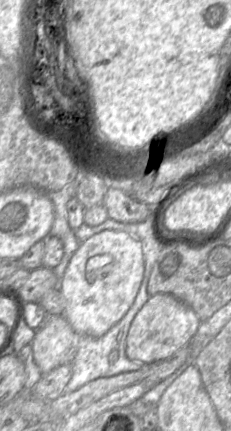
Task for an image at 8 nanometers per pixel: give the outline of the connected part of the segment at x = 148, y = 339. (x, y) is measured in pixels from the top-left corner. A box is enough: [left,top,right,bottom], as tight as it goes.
[126,293,200,363]

